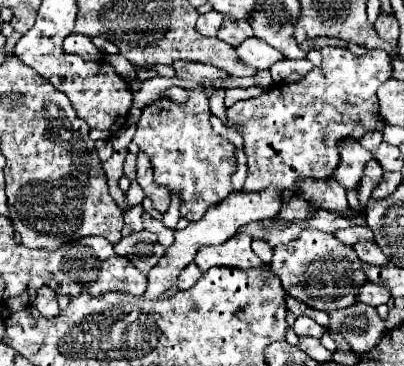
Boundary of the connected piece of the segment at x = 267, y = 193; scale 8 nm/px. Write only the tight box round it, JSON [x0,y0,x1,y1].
[144,187,284,299]

